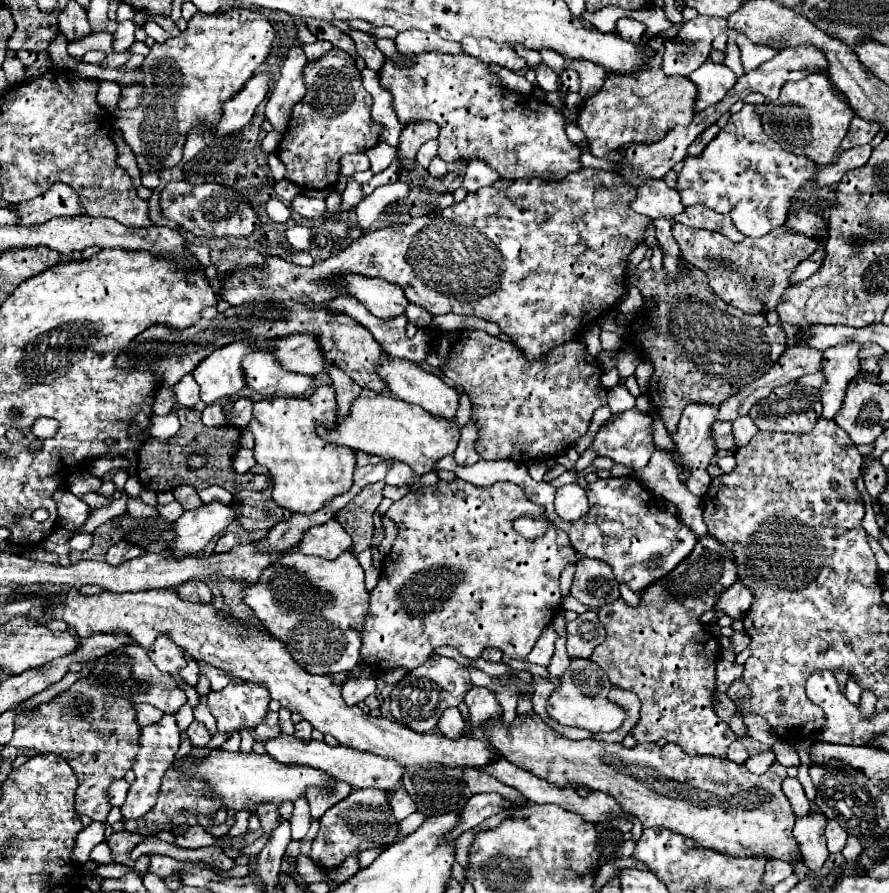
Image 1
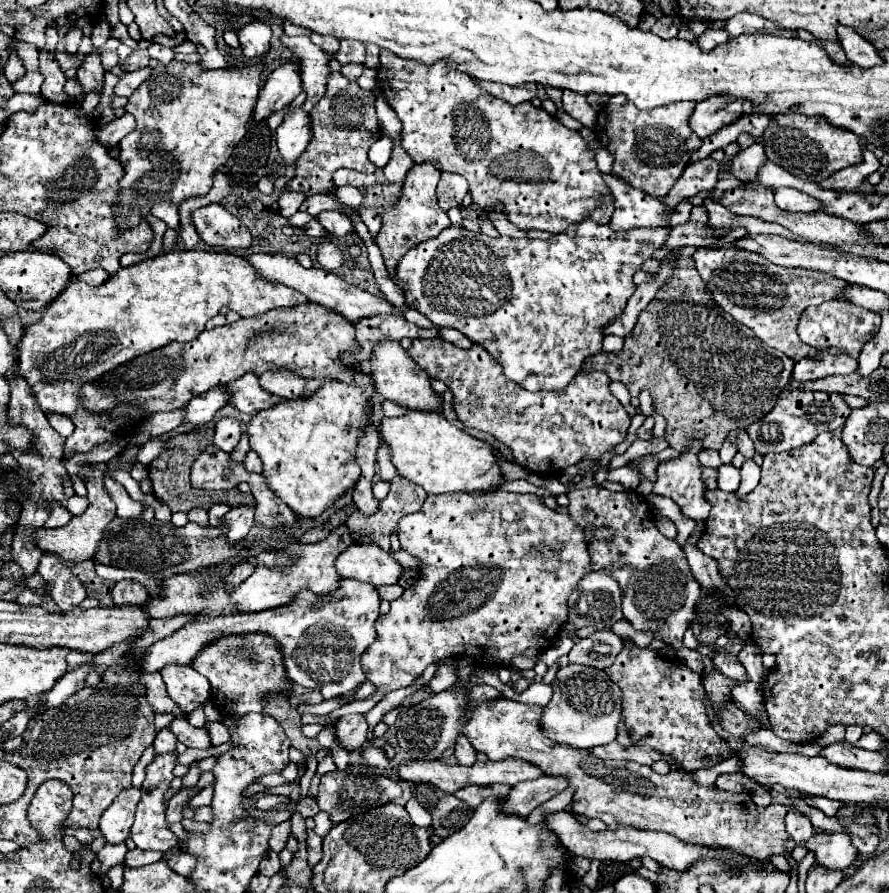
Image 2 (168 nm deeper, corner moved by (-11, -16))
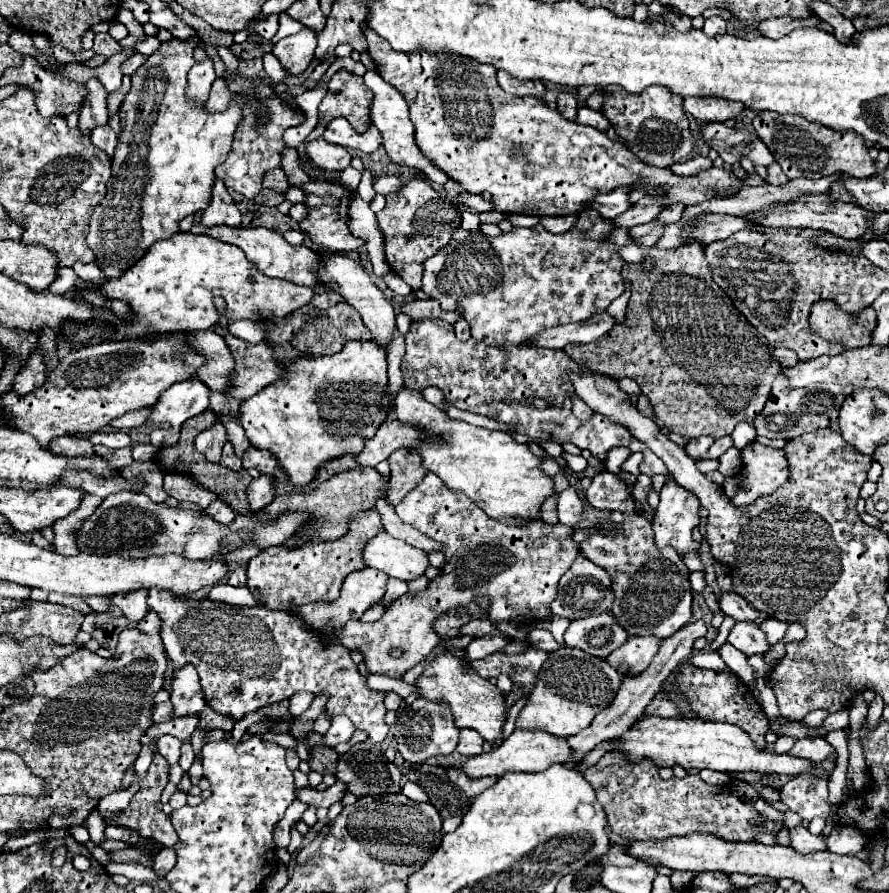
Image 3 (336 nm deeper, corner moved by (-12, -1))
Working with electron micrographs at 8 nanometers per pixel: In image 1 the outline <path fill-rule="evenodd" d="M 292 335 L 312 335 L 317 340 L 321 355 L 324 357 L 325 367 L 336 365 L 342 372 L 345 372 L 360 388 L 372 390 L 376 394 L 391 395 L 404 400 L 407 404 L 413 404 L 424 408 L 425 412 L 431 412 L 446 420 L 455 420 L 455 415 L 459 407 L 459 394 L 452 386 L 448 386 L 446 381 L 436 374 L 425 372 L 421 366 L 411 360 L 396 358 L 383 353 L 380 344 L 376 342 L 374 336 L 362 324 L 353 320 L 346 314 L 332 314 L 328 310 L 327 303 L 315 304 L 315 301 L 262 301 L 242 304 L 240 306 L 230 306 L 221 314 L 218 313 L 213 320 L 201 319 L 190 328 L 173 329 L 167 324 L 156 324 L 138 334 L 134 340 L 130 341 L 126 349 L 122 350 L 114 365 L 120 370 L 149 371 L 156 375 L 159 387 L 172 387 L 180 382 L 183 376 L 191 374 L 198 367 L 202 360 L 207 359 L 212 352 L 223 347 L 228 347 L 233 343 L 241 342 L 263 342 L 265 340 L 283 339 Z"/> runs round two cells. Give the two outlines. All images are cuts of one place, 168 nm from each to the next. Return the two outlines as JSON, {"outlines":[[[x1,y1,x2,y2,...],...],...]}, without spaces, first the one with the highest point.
{"outlines":[[[262,301,230,306,213,320,201,319,186,329,156,324,130,341,127,348,118,354,114,365,120,370,153,372,159,387,172,387,220,348,233,343,263,342,292,335,312,335,320,347,325,367,336,365,360,388,372,390,376,394,391,395,386,384,376,375,376,364,386,354,371,332,346,314,332,314,327,303,315,304,315,301]],[[385,355,383,360,376,364,376,375,380,377,383,384,386,384,391,396,404,400,407,404,413,404,424,408,425,412,431,412,446,420,455,420,455,415,459,407,459,394,452,386,448,386,446,381,436,374,425,372,421,366,411,360,396,358]]]}

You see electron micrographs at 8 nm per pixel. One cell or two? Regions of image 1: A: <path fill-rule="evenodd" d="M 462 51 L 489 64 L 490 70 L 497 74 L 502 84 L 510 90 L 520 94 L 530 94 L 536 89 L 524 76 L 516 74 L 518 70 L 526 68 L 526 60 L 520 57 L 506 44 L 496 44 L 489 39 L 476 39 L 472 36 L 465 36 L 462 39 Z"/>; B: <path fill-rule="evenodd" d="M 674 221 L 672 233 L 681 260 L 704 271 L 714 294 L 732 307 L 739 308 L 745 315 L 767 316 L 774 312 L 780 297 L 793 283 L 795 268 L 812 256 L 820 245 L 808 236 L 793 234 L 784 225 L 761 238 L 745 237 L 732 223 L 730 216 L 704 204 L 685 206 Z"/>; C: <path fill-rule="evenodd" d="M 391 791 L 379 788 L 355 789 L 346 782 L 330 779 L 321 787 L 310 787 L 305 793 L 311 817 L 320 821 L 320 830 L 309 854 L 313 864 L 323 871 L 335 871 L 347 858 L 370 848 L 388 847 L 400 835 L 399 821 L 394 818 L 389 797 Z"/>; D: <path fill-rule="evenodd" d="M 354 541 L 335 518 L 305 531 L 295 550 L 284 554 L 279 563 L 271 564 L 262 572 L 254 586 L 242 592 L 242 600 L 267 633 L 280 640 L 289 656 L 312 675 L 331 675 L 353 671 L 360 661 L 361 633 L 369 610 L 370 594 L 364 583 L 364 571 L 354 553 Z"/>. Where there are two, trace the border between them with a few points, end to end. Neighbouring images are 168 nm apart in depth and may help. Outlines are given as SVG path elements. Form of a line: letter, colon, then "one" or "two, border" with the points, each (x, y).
A: two, border (489, 65), (500, 66), (515, 72)
B: two, border (675, 223), (684, 223), (693, 227), (719, 231), (734, 241), (739, 241), (744, 236)
C: two, border (354, 788), (334, 804), (319, 820)
D: two, border (295, 550), (306, 554), (318, 555), (326, 559), (336, 559), (346, 551), (353, 552)

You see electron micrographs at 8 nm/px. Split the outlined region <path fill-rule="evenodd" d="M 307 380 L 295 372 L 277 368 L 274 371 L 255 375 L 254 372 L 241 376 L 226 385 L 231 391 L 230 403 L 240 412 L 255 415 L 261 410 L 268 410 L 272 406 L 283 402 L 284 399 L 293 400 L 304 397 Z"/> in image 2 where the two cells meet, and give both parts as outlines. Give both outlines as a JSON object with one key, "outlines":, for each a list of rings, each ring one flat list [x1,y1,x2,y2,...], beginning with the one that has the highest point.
{"outlines":[[[277,368,274,371,263,372,260,375,260,384,267,392,271,392,271,395,293,400,304,397,307,380,295,375,295,372]],[[248,372,232,381,226,385,226,388,231,391,232,406,236,406,240,412,247,413,247,415,255,415,261,410,268,410,284,400,263,389,260,384,260,375,255,375,254,372]]]}

